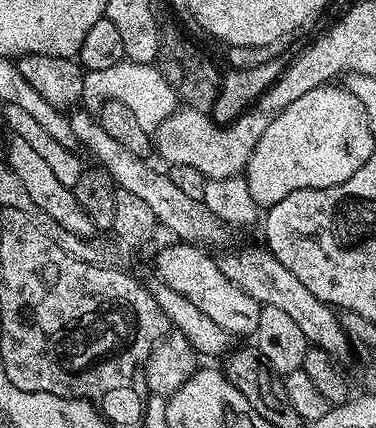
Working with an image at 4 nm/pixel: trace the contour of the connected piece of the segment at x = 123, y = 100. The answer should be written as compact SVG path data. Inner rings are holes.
M128 60L114 64L112 68L102 68L99 72L88 71L83 80L81 97L84 105L93 112L100 109L103 100L119 100L119 104L127 104L135 120L139 120L141 127L150 132L156 131L157 126L163 124L163 120L167 120L167 116L171 116L179 106L176 92L156 65Z

